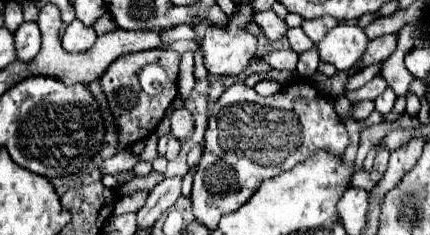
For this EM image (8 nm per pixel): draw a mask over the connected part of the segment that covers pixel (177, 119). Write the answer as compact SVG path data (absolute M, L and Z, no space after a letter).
M176 109L170 113L170 129L176 139L186 139L194 129L194 117L188 109Z

